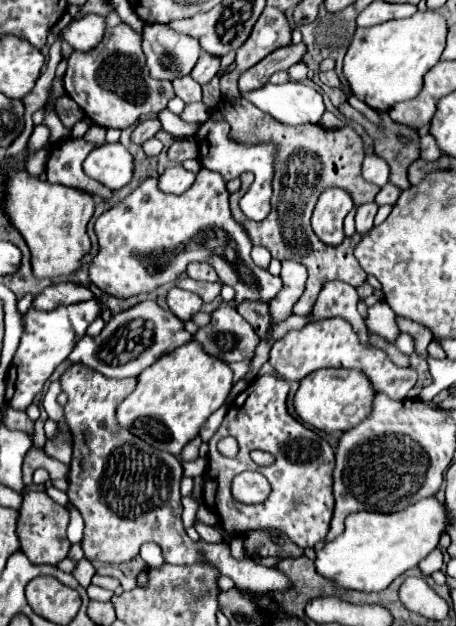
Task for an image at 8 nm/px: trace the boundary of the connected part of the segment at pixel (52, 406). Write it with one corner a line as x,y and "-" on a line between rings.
58,378
58,380
54,380
54,382
50,384
50,388
48,388
48,392
46,392
44,400
42,400
42,406
44,406
46,414
48,414
48,418
56,420
58,426
64,424
64,422
62,422
62,418
64,418
62,406
58,406
58,402
56,402
56,398
58,398
60,392
62,392
62,384
60,384
60,378

